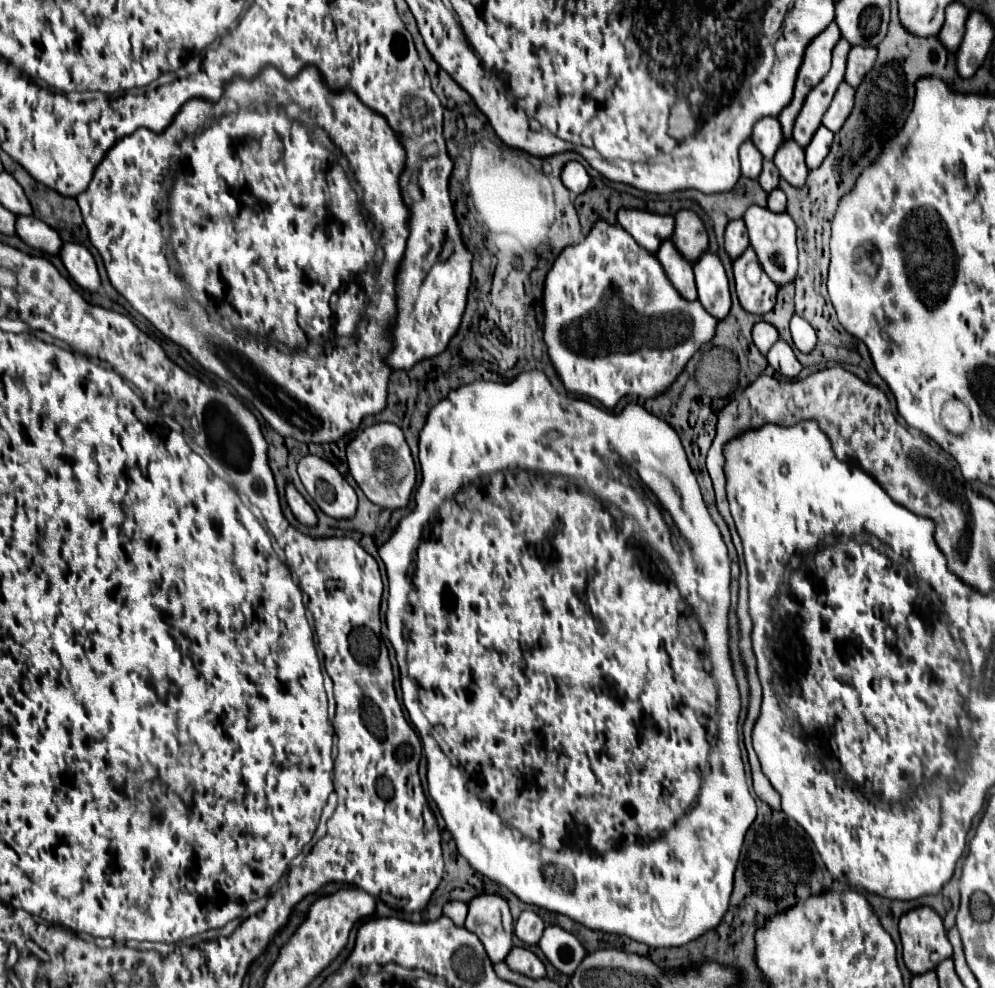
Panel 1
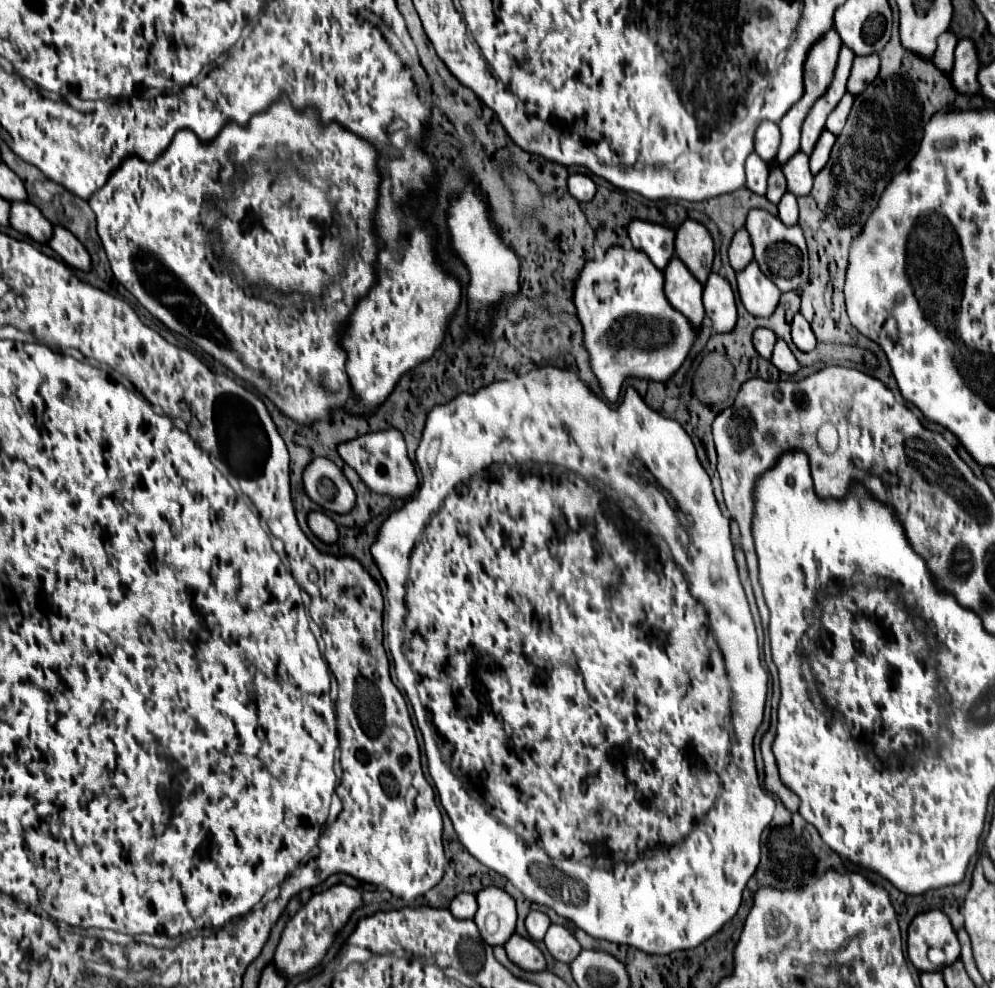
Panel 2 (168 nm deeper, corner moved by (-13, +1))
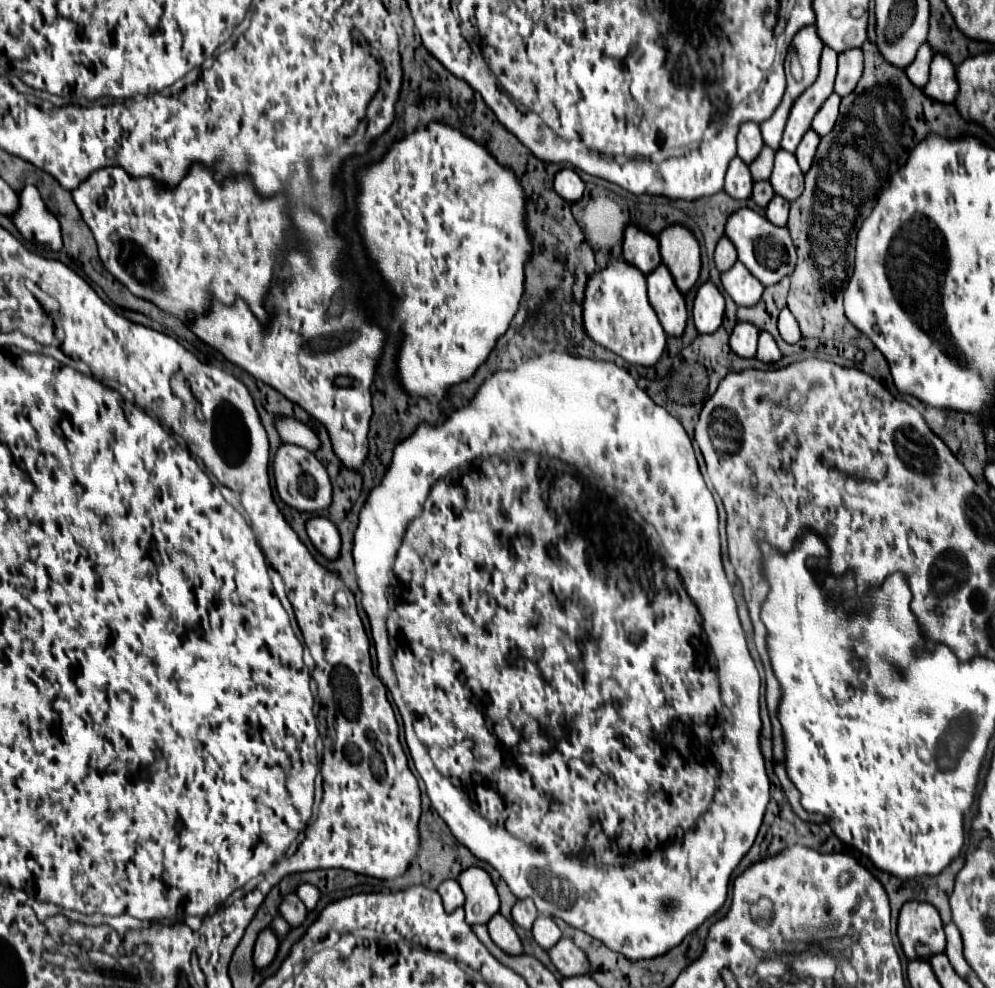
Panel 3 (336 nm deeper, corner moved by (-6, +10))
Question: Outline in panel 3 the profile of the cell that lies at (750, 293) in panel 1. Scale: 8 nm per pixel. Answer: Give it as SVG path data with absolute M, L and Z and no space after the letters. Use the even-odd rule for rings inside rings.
M736 262L726 274L722 274L722 286L736 306L754 306L764 292L764 286L746 270L746 266L742 266L742 262Z

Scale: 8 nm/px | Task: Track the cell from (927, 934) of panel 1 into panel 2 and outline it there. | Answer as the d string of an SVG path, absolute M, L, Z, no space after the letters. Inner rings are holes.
M931 909L931 911L915 915L915 919L909 925L907 945L909 945L907 947L909 961L919 971L939 971L941 969L927 959L927 951L931 947L939 947L945 951L947 965L957 961L961 953L957 933L951 927L949 917L939 909Z

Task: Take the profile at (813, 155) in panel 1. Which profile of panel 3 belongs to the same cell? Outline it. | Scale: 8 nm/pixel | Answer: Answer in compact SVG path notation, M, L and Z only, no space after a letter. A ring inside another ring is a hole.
M808 130L802 138L802 142L798 144L798 150L796 150L796 160L800 164L800 170L806 174L812 166L812 160L814 160L814 154L816 154L816 148L818 148L818 142L820 142L820 136L814 132L814 130Z

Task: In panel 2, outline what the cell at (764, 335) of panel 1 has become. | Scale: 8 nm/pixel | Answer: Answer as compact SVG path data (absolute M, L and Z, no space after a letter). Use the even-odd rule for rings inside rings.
M761 327L755 331L753 335L753 345L755 349L759 351L761 357L765 359L771 359L771 353L773 353L773 343L777 343L777 335L773 335L773 331Z

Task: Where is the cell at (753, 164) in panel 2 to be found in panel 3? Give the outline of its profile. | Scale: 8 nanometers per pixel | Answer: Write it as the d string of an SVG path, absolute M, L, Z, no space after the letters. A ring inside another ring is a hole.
M736 156L726 172L726 184L724 184L724 192L734 198L734 200L746 200L752 194L752 176L748 166Z

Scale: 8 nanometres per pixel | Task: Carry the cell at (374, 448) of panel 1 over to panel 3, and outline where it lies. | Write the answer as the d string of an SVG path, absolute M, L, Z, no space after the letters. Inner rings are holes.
M276 416L274 418L274 426L278 430L280 442L282 444L294 444L294 446L302 446L306 450L316 450L320 446L318 436L312 432L312 428L308 428L306 424L302 424L296 418L290 416Z

